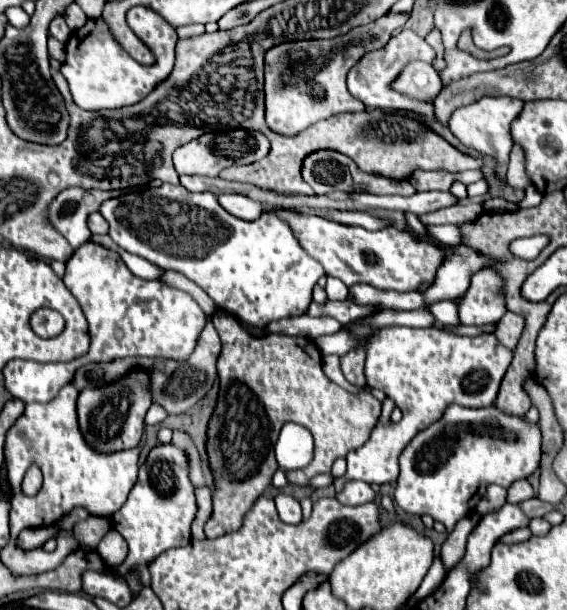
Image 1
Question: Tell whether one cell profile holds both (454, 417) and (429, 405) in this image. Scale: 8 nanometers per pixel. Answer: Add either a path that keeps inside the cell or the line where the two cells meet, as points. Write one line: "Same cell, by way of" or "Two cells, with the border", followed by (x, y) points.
Two cells, with the border (421, 432), (431, 423), (438, 421), (444, 415), (445, 409), (449, 405), (457, 404), (468, 408), (480, 408)

